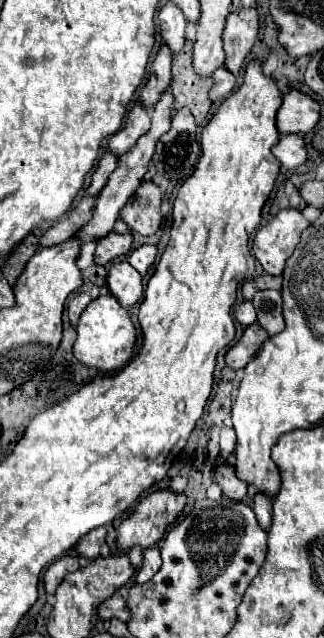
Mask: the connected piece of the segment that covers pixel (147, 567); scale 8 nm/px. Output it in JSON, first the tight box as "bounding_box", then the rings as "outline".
{"bounding_box":[135,546,161,584],"outline":[[[157,546],[147,548],[147,550],[143,552],[143,564],[141,564],[141,568],[139,568],[137,576],[135,576],[135,582],[137,582],[137,584],[145,584],[147,580],[151,580],[151,578],[157,574],[159,568],[161,568],[159,548],[157,548]]]}

